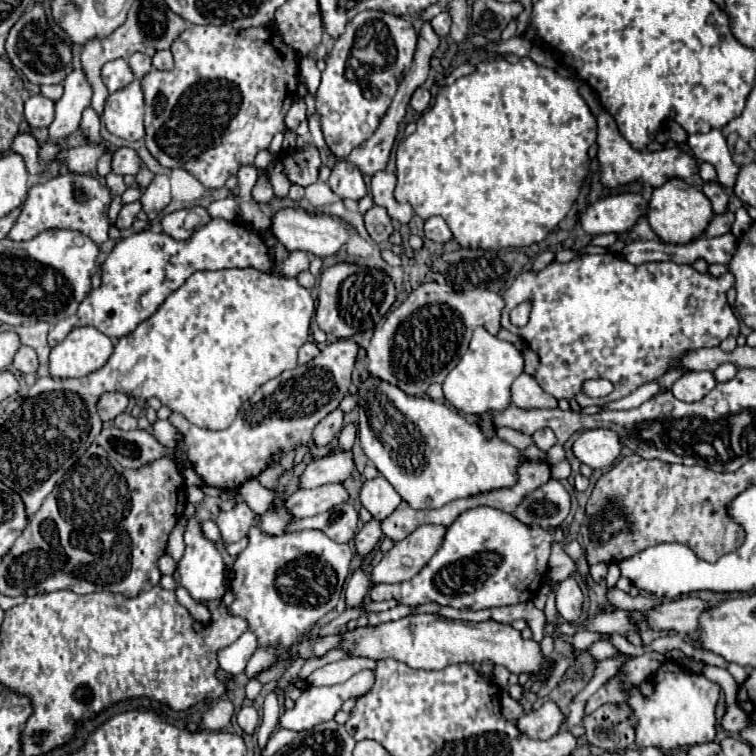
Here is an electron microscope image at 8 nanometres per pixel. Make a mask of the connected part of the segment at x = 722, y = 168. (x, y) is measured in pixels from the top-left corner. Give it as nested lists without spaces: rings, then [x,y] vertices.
[[[711,129],[709,133],[693,133],[687,137],[687,145],[691,147],[699,161],[707,161],[717,169],[717,181],[723,187],[735,185],[739,167],[733,163],[725,137],[721,135],[719,129]]]

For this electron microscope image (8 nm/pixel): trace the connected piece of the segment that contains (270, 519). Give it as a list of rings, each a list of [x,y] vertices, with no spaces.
[[[277,505],[273,511],[267,511],[263,515],[263,533],[267,535],[283,535],[285,533],[285,525],[293,521],[293,517],[289,517],[289,513],[285,513],[283,505]]]

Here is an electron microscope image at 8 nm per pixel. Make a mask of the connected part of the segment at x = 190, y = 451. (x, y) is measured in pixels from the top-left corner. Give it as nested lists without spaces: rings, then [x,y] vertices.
[[[339,339],[335,343],[329,343],[307,365],[285,371],[259,387],[257,393],[239,409],[235,423],[225,431],[201,429],[185,421],[185,417],[181,417],[179,413],[171,413],[171,425],[183,435],[185,459],[191,461],[195,473],[203,479],[205,485],[217,489],[237,489],[247,479],[259,477],[259,473],[269,467],[271,457],[277,451],[287,453],[291,449],[299,449],[311,439],[315,425],[339,407],[351,383],[355,357],[355,341]]]

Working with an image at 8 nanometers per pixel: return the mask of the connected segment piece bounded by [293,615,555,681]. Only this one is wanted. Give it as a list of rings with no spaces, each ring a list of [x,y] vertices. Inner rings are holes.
[[[407,615],[399,621],[389,621],[377,627],[357,627],[353,633],[343,635],[327,635],[311,641],[303,641],[293,645],[297,657],[313,659],[321,657],[331,649],[345,649],[349,655],[363,655],[371,659],[397,659],[407,663],[413,669],[445,669],[455,663],[493,663],[503,665],[511,673],[535,675],[537,681],[547,681],[555,669],[555,661],[543,661],[541,645],[533,639],[523,639],[519,631],[511,625],[503,625],[497,621],[453,621],[437,615]]]

